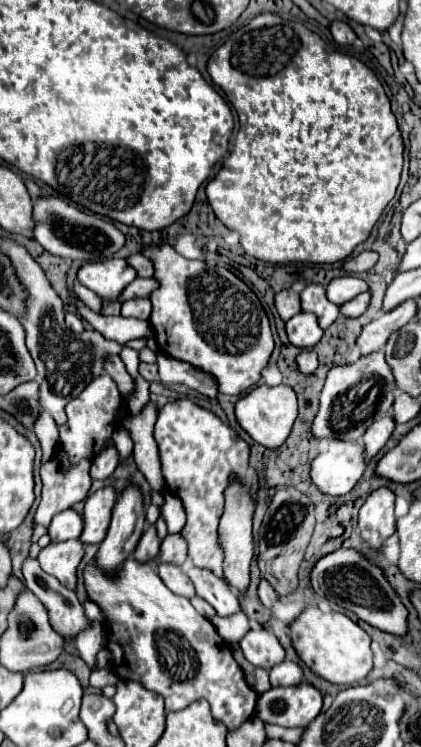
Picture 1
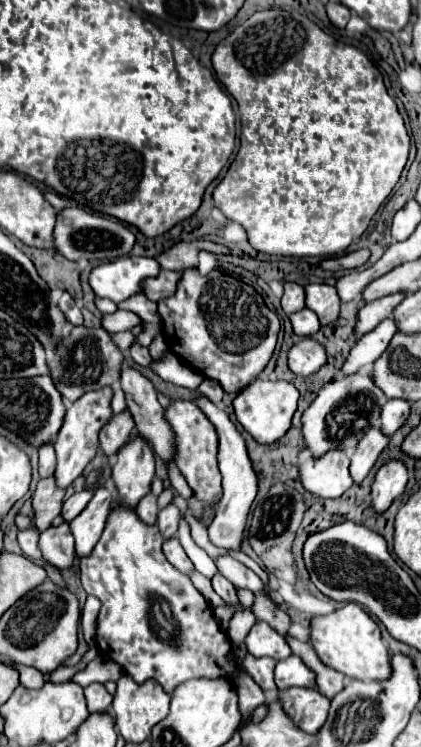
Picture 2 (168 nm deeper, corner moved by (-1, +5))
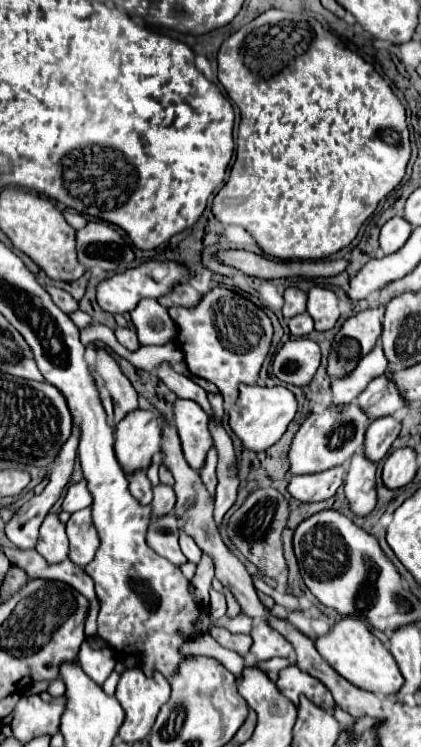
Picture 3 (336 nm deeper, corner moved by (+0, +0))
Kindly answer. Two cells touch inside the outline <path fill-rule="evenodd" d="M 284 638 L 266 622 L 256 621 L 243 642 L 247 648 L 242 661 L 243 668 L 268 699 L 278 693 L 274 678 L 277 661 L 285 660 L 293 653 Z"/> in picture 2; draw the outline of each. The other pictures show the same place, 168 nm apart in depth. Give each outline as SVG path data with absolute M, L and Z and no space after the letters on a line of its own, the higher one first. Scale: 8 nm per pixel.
M256 621L243 644L246 645L247 653L256 658L269 657L280 661L293 653L284 638L266 622Z
M250 653L245 654L242 664L246 669L246 673L252 677L252 680L260 686L264 695L267 695L268 699L274 698L278 693L278 688L275 684L274 669L277 660L269 657L256 658Z

